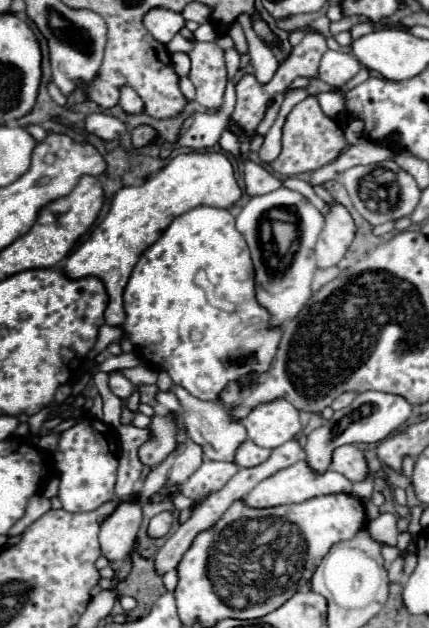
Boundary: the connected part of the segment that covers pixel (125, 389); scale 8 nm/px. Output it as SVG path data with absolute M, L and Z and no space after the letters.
M111 372L109 374L109 388L115 396L119 396L121 400L127 400L133 390L133 384L121 372Z

